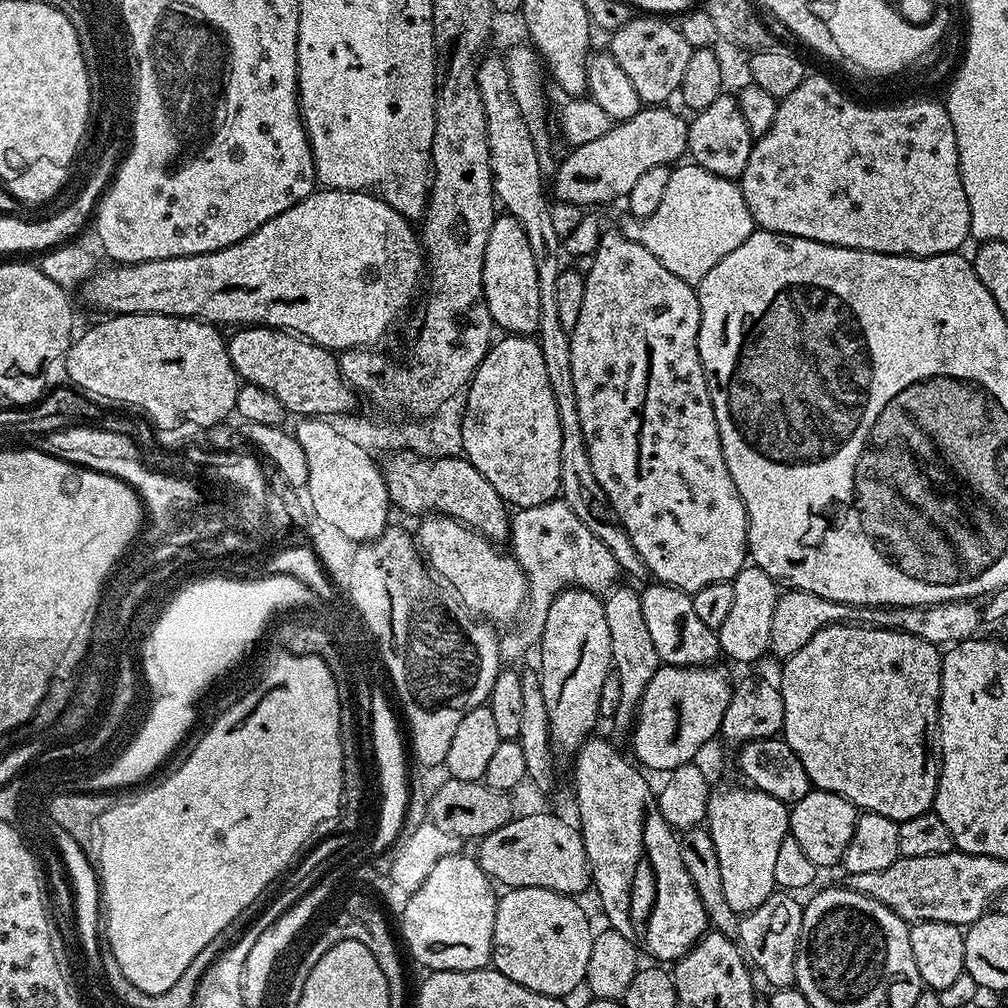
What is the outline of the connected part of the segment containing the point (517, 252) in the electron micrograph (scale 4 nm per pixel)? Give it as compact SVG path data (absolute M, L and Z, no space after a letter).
M507 214L497 215L494 226L490 226L490 238L486 242L486 262L482 262L482 286L486 294L486 306L490 306L490 314L492 315L492 323L497 329L503 330L508 334L518 336L532 336L538 326L538 270L534 267L534 253L530 250L530 242L526 239L526 230L522 230L522 226L514 219L513 216Z

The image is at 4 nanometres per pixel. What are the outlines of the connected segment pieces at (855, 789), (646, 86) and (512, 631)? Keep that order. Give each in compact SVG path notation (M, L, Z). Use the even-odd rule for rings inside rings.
M831 624L798 654L794 654L788 660L783 661L780 672L780 684L778 680L778 690L782 694L784 703L784 726L782 729L782 739L789 744L790 749L798 756L798 760L805 767L805 772L811 780L811 787L822 792L833 792L842 798L850 801L857 810L873 812L884 815L888 819L897 822L918 818L918 814L929 811L936 802L936 787L940 777L940 757L935 743L928 741L928 727L935 725L938 720L938 709L940 707L940 661L942 652L939 647L914 634L905 632L895 632L892 628L869 628L867 626L857 626L854 624Z
M639 14L633 20L628 20L612 36L612 41L606 44L607 51L611 52L614 62L622 66L622 70L629 76L634 90L638 90L638 98L644 106L664 106L669 103L671 96L675 97L680 90L682 74L686 74L686 65L690 63L690 54L694 51L690 42L682 38L679 27L671 24L671 19L661 18L656 14Z
M560 498L542 506L517 509L510 520L508 540L513 556L526 574L528 590L523 610L500 634L499 660L504 668L518 666L524 658L522 652L533 651L539 645L550 606L558 593L576 587L602 594L609 591L620 576L614 554Z

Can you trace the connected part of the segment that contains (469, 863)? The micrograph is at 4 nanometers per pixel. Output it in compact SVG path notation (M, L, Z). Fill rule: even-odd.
M459 851L440 859L426 882L405 899L408 901L400 912L399 935L403 947L406 952L408 947L409 954L425 964L425 969L434 972L478 970L489 967L492 958L498 892L475 855L464 855Z

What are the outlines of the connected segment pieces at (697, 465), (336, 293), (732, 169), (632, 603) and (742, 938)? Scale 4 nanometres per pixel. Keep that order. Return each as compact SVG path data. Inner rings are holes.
M605 231L597 243L590 260L592 265L586 268L582 314L578 314L578 322L570 334L570 370L574 373L574 395L578 398L578 422L582 422L582 438L586 438L586 454L590 454L594 478L598 478L598 486L606 490L608 505L614 510L626 534L630 534L630 542L634 542L634 550L642 554L649 573L659 583L691 594L702 590L702 586L710 586L710 582L731 582L745 568L749 559L748 511L738 494L738 486L734 486L734 478L730 478L730 470L726 470L718 422L714 418L714 406L710 402L708 383L700 361L700 297L697 289L682 282L682 278L674 278L674 274L670 274L670 270L666 270L666 266L662 266L650 250L646 250L646 246L616 232Z
M321 187L314 190L302 202L290 206L290 210L282 210L278 218L270 218L254 234L242 238L242 242L219 248L216 252L207 252L197 256L179 256L178 258L158 258L141 264L122 264L108 266L93 271L86 281L88 288L88 304L92 308L101 308L104 314L130 314L131 312L149 312L150 314L166 314L167 316L185 316L191 320L204 320L208 324L225 326L263 326L278 328L282 332L290 332L303 336L312 344L317 344L329 350L343 350L345 348L367 348L376 346L380 339L403 318L416 296L416 287L421 287L422 277L426 272L426 257L422 247L421 237L414 229L413 221L406 219L394 206L371 192L343 192L337 188Z
M722 94L706 106L706 110L695 113L688 120L688 150L691 163L710 170L727 180L739 181L750 162L750 150L754 143L753 136L747 128L746 120L739 109L735 95Z
M616 586L603 597L606 627L610 629L610 650L612 651L612 667L618 674L618 682L622 682L622 698L618 701L618 710L610 717L624 730L631 729L636 719L636 709L640 707L642 694L646 694L646 686L650 678L662 667L658 658L658 650L654 650L654 641L650 639L650 629L646 626L646 617L642 615L640 592L632 588Z
M777 890L770 898L766 898L766 902L762 902L762 906L747 913L740 922L738 943L751 967L764 975L765 982L772 990L790 988L796 983L796 951L804 913L801 901L796 899L791 892Z

